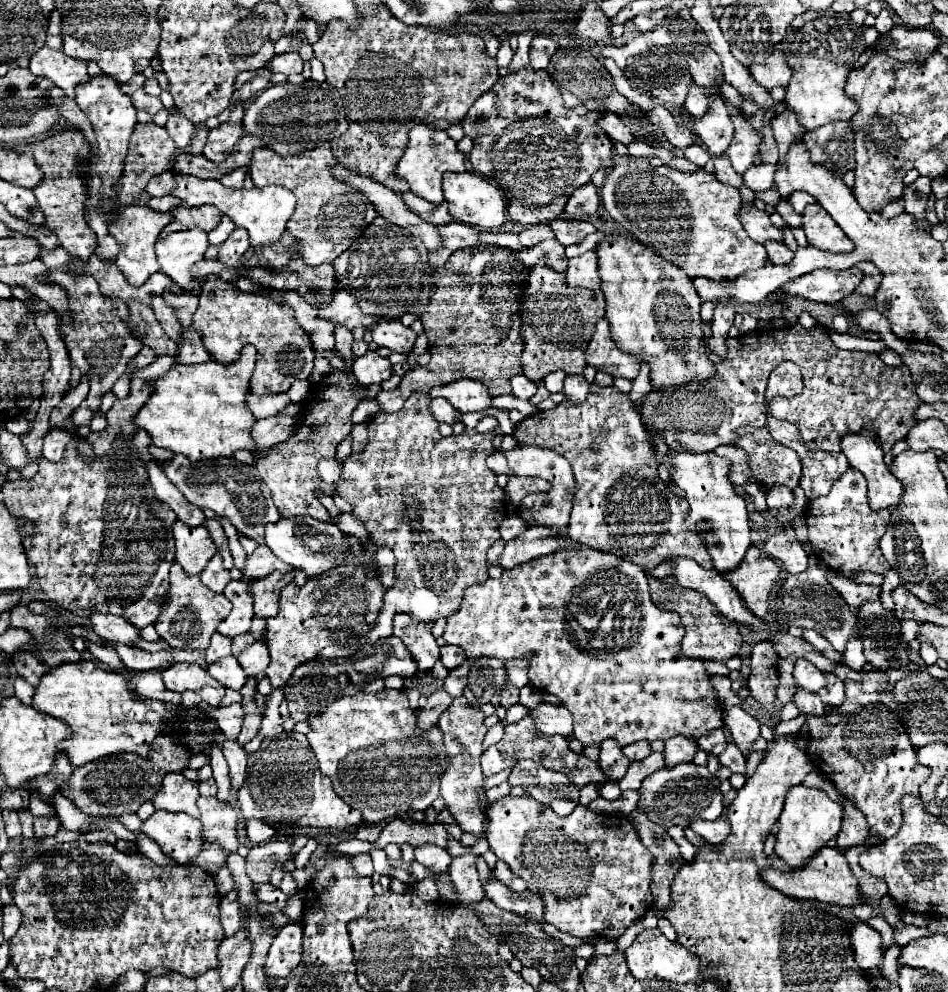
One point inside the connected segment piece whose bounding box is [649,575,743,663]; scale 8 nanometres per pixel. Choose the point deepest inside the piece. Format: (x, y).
(708, 635)

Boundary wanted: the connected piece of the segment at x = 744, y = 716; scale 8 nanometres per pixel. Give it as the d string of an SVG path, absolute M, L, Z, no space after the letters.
M731 707L725 711L725 725L731 729L731 735L733 735L733 741L739 745L741 753L745 757L749 757L751 753L751 747L755 743L755 739L759 737L759 727L761 723L751 717L747 711L743 711L741 707Z

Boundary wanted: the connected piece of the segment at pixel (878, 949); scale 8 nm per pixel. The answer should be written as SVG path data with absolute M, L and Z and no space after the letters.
M867 923L851 925L851 943L861 969L869 971L883 965L883 937Z

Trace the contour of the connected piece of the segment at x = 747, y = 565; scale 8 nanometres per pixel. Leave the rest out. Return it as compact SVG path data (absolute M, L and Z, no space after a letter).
M749 547L749 551L747 551L743 563L741 563L735 571L729 571L729 573L723 575L723 577L727 577L727 581L731 581L731 585L739 591L739 595L745 599L747 607L749 607L751 611L755 611L757 617L767 619L767 617L769 617L769 603L767 603L767 601L769 601L769 595L771 595L771 591L773 591L773 585L781 579L783 569L779 569L779 563L775 563L773 559L769 559L765 553L759 553L759 549Z

